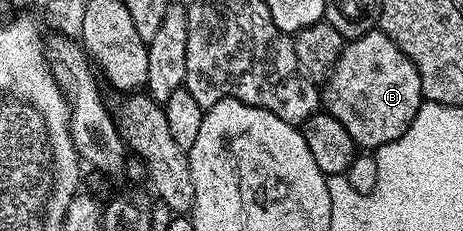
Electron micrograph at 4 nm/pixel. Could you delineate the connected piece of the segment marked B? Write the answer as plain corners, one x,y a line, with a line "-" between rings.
375,31
347,40
336,67
325,78
320,89
325,112
344,123
344,131
352,135
355,146
376,151
392,139
400,139
424,103
422,80
408,55
387,33

